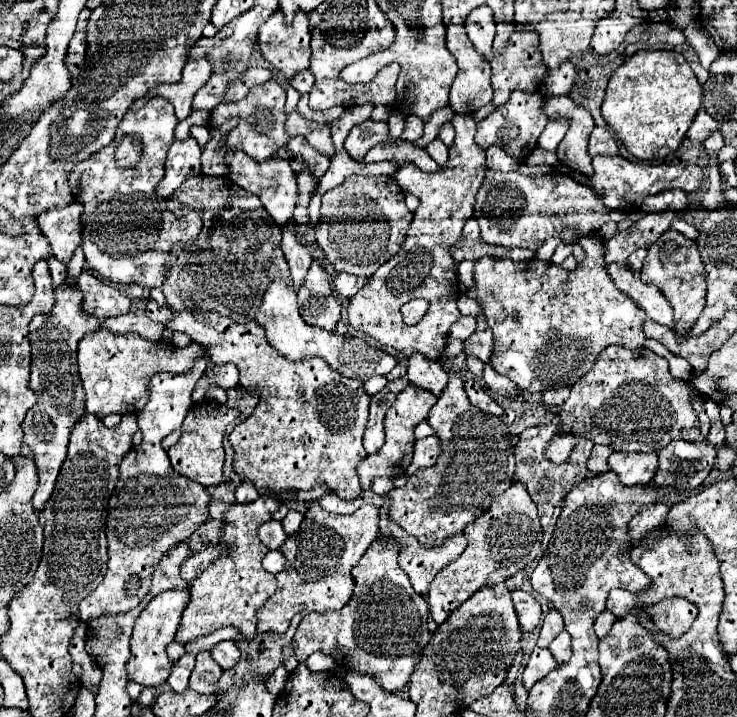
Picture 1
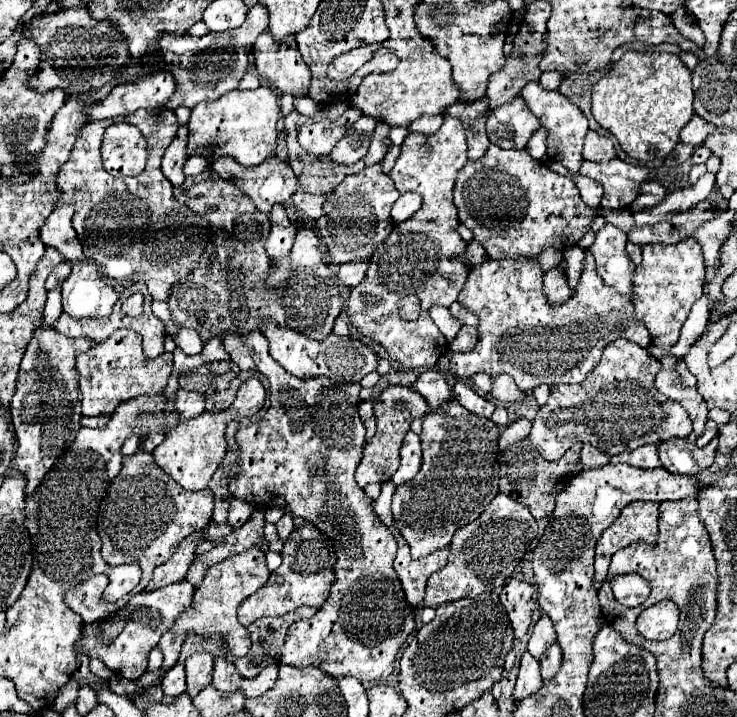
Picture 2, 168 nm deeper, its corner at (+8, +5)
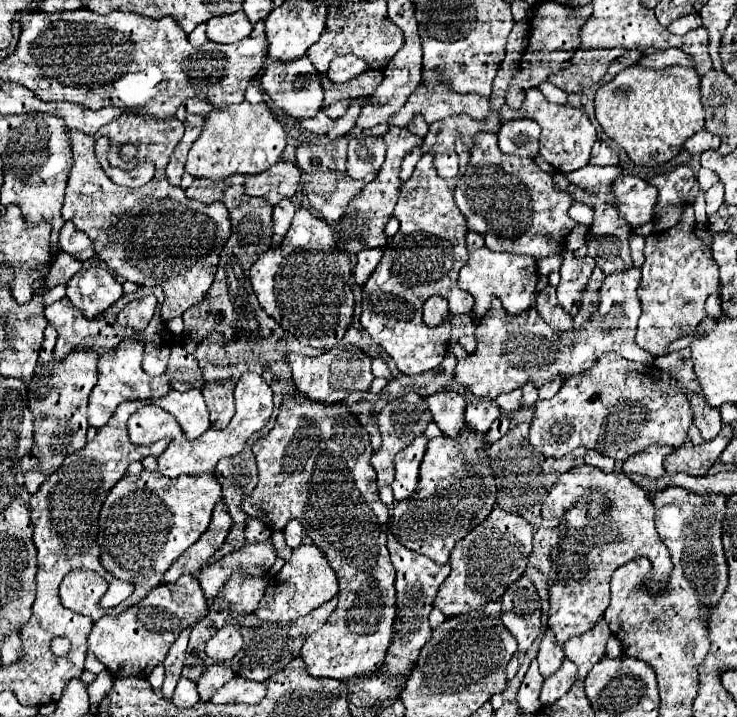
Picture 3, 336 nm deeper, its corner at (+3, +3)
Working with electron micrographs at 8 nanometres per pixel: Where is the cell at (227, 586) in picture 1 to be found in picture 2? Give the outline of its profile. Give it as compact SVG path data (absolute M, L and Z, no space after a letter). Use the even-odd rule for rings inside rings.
M256 547L256 549L248 549L248 553L240 553L240 555L232 555L228 557L224 563L208 569L204 583L200 589L196 589L194 593L194 601L192 601L192 609L188 609L188 613L180 615L176 619L176 625L160 639L160 651L164 653L164 663L162 663L162 673L170 671L180 655L180 647L184 643L186 633L196 633L204 639L218 639L224 641L228 651L234 657L244 657L250 649L250 637L248 637L248 629L244 625L238 623L236 619L236 611L240 607L240 603L244 599L248 599L250 595L254 595L268 579L270 571L266 567L266 559L264 553Z

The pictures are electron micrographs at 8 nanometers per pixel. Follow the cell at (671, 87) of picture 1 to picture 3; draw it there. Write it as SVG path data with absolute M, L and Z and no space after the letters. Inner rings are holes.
M631 65L597 89L595 115L603 131L625 149L635 165L667 163L691 135L703 129L705 113L699 95L699 75L695 69L683 67L655 71Z

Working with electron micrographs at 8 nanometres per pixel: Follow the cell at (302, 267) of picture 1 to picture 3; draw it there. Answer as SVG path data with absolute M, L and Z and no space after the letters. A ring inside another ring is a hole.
M285 199L281 203L275 205L275 211L273 211L273 247L279 247L293 223L293 215L295 215L295 205Z

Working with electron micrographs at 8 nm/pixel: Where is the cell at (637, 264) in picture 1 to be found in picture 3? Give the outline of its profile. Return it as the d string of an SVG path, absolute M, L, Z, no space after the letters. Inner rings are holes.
M633 235L629 241L629 247L631 247L631 257L633 257L635 265L641 267L643 265L643 237Z

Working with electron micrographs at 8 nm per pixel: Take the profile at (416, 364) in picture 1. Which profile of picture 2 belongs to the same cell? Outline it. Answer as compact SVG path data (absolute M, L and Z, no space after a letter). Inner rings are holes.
M424 371L424 373L418 377L416 385L412 385L412 389L416 389L416 391L428 401L428 407L430 407L432 411L442 409L442 403L452 399L450 385L446 383L444 375L438 373L438 371Z

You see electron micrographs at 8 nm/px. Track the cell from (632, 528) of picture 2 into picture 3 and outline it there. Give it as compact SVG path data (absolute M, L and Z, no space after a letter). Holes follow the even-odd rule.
M581 465L575 467L573 471L567 471L565 475L559 475L557 483L549 491L545 503L543 503L543 515L545 517L563 517L563 511L571 507L585 489L599 489L605 493L609 499L609 513L607 517L603 515L597 523L591 521L579 535L567 535L563 547L565 555L563 561L571 565L575 561L575 553L585 555L587 565L589 565L589 575L581 581L571 581L571 583L553 583L549 589L549 627L553 629L557 643L565 643L569 637L581 635L589 631L597 619L603 615L603 611L609 605L609 577L611 573L623 565L625 561L633 557L647 557L653 563L651 571L651 585L649 587L659 587L665 583L669 577L673 563L669 557L669 551L661 537L655 531L655 507L653 501L647 497L647 493L639 487L635 487L627 475L623 473L603 473L597 467L591 465Z

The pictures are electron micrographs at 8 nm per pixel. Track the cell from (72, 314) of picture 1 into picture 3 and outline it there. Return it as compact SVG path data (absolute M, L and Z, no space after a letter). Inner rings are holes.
M79 349L67 353L67 357L59 361L49 361L37 367L31 383L27 385L29 391L29 409L33 411L33 425L35 425L35 447L31 455L39 461L35 469L29 469L25 473L25 489L29 493L35 493L39 485L55 473L63 459L71 455L73 451L81 449L87 439L87 397L91 393L91 387L97 383L97 359L99 355L89 349Z

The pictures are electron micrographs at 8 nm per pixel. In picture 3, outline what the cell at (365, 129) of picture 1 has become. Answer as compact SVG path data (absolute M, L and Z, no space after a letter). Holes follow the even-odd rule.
M353 137L347 151L347 173L353 179L363 179L381 169L385 159L383 137Z

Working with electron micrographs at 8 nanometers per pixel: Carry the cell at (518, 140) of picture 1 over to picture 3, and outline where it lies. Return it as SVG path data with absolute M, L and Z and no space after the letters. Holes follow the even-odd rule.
M511 119L501 125L499 147L503 153L519 157L535 157L539 153L541 127L533 119Z

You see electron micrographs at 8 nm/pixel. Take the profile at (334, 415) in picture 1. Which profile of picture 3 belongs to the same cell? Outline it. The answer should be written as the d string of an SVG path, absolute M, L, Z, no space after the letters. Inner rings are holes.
M301 393L287 395L279 407L273 429L253 443L259 467L259 483L251 495L243 499L243 511L261 519L269 529L283 529L289 519L299 519L309 539L327 555L339 579L337 607L327 623L305 639L299 657L313 677L331 677L347 681L353 677L369 677L381 667L393 639L393 621L397 615L395 573L385 547L389 509L379 499L375 471L369 465L373 447L369 433L345 403L317 403Z

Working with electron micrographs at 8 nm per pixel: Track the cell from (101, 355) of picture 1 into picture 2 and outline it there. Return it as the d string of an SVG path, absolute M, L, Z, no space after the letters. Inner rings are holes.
M118 329L108 341L78 355L76 367L82 389L82 415L98 417L110 415L122 401L146 393L162 393L172 373L172 353L164 353L158 359L146 359L142 353L142 337L132 329Z

